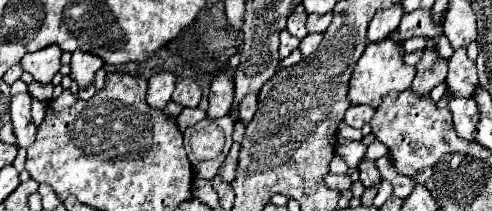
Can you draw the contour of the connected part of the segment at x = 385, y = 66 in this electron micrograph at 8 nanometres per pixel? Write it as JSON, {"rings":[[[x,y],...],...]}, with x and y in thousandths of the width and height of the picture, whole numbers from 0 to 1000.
{"rings":[[[780,180],[764,209],[748,209],[711,370],[711,436],[707,436],[711,483],[748,493],[756,512],[768,512],[776,493],[780,455],[789,455],[789,436],[797,436],[797,427],[817,436],[817,427],[833,417],[846,341],[837,313],[821,303],[817,265],[821,265],[821,237],[809,209],[801,209],[793,180]]]}

